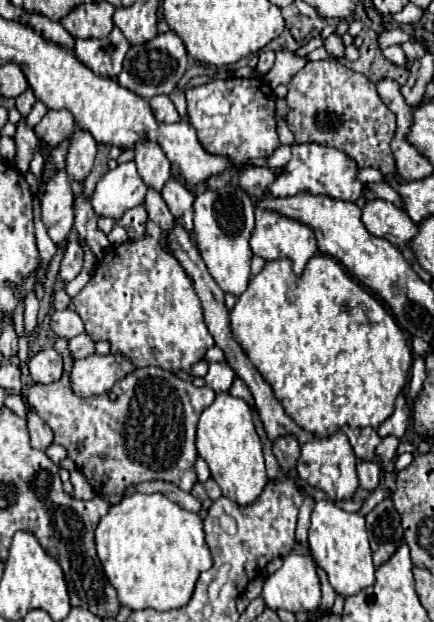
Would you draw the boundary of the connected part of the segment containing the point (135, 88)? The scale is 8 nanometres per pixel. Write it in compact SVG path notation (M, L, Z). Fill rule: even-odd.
M164 32L164 34L158 34L154 40L150 40L148 44L132 46L128 50L124 68L118 74L118 82L124 88L148 100L158 94L170 94L180 82L180 78L184 76L186 68L188 68L188 52L184 48L184 42L174 32Z

